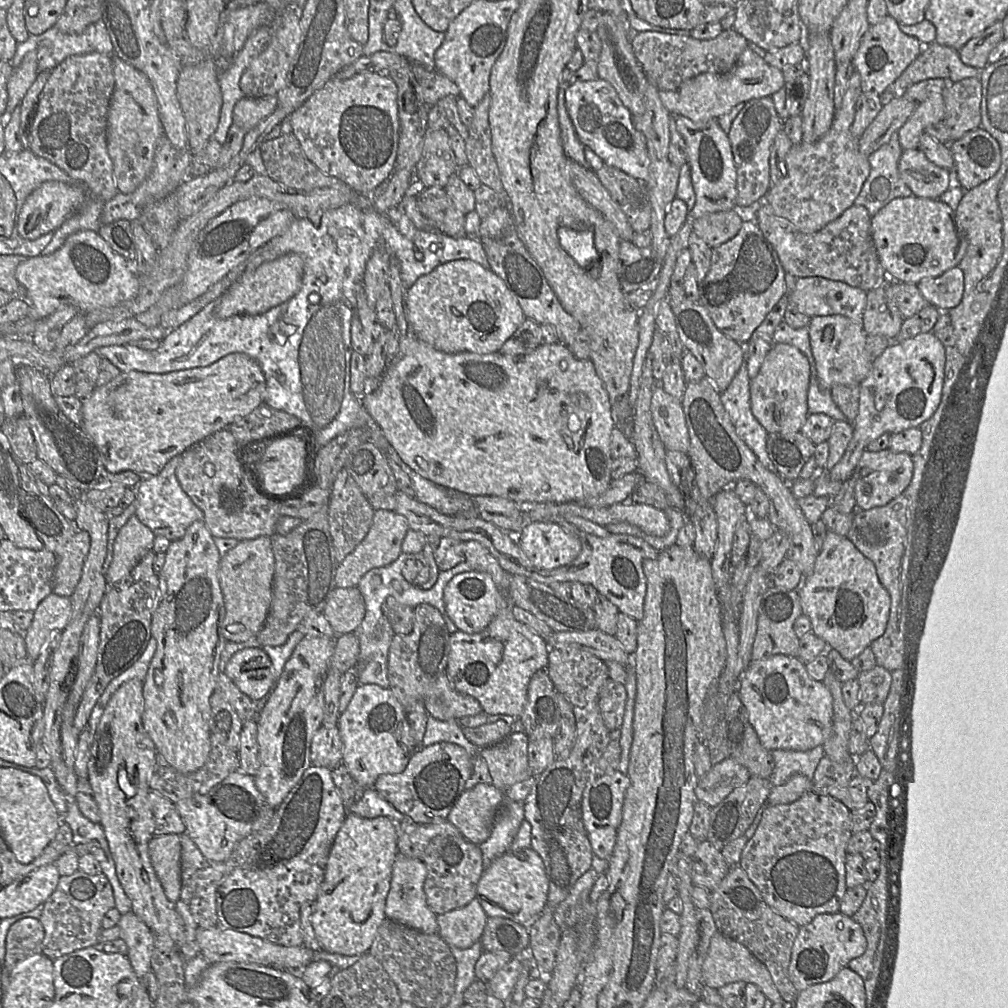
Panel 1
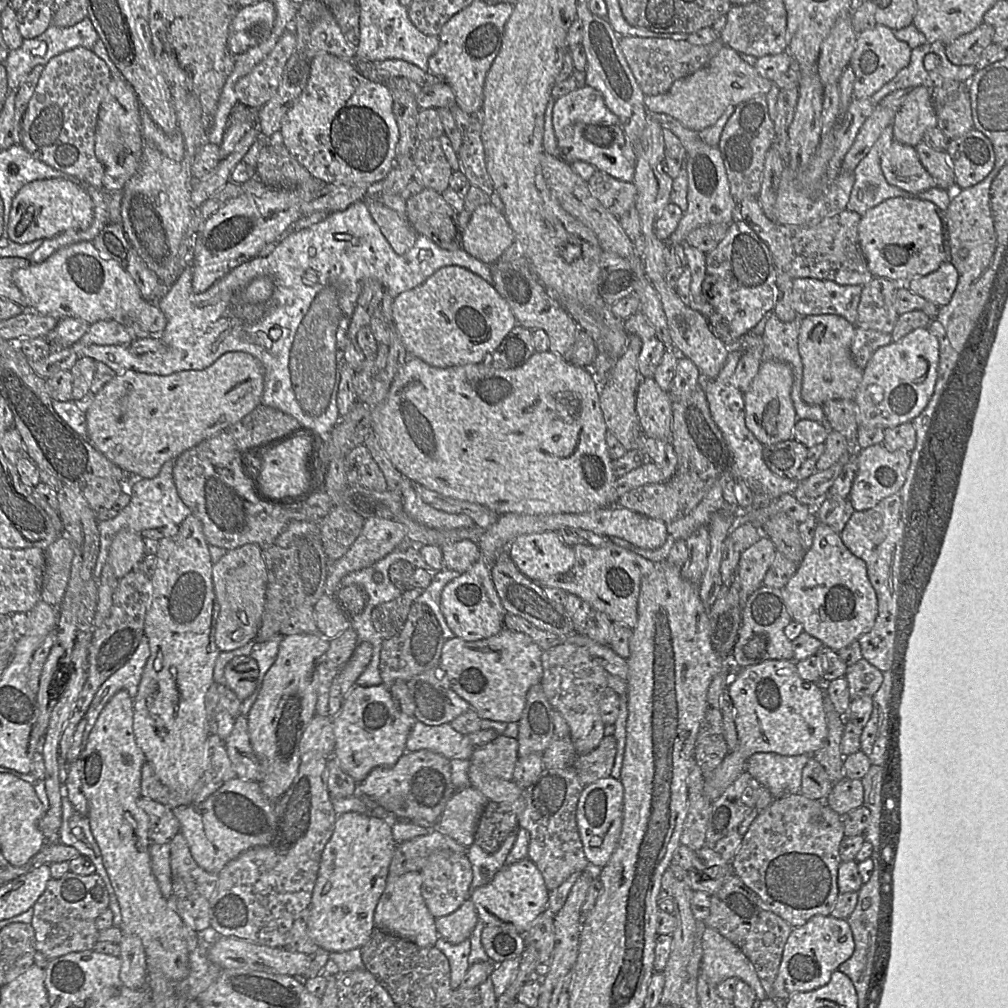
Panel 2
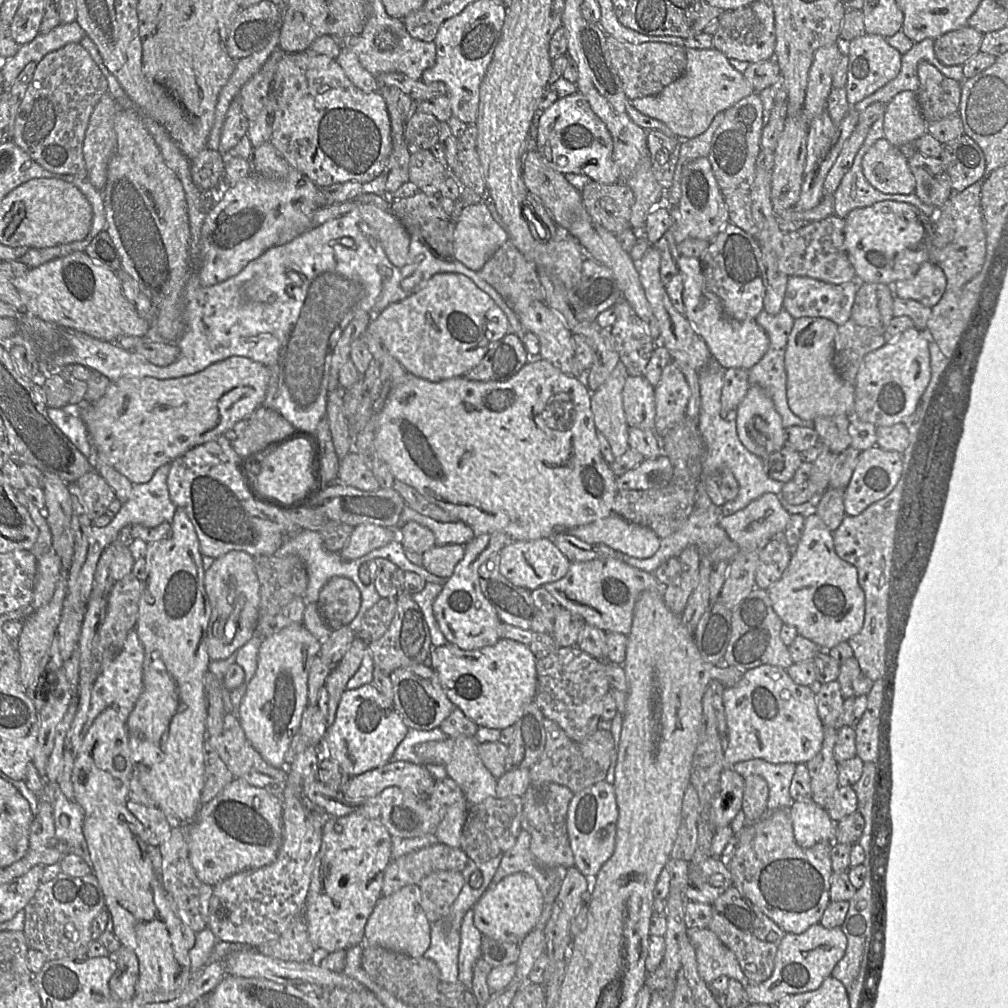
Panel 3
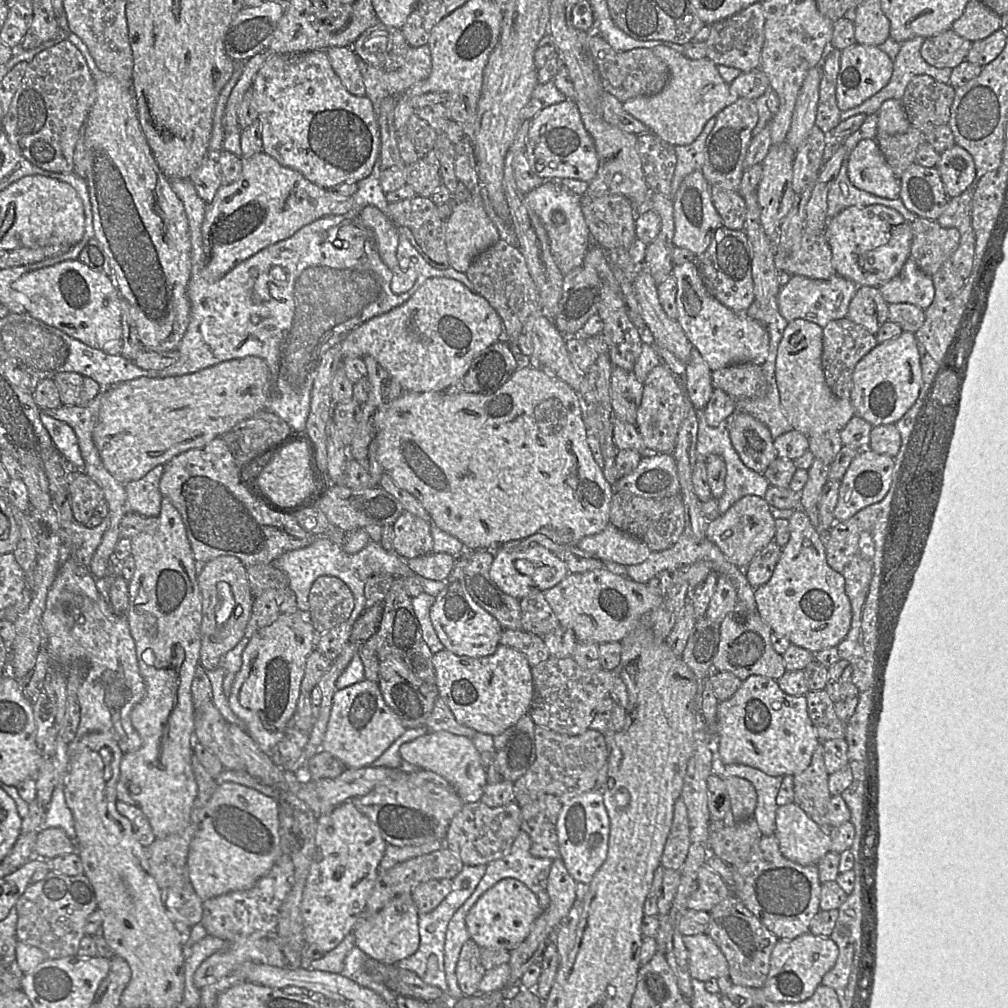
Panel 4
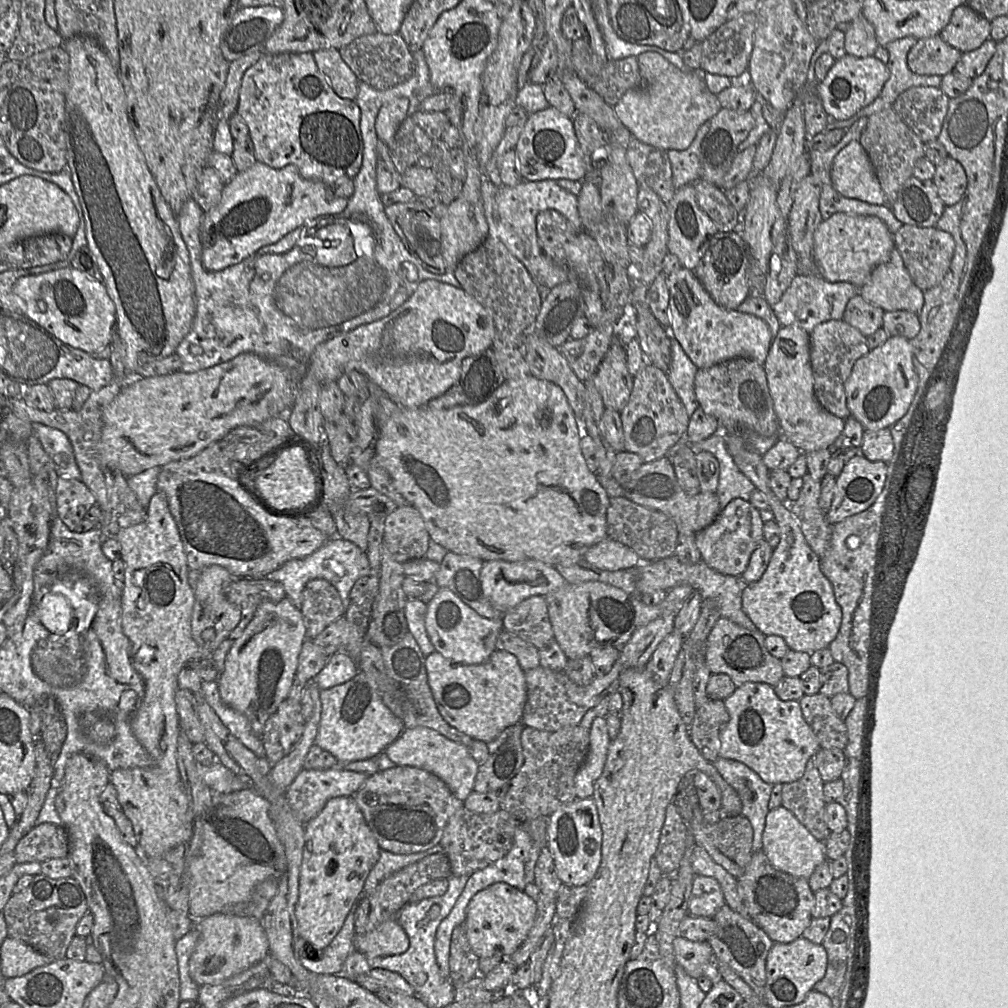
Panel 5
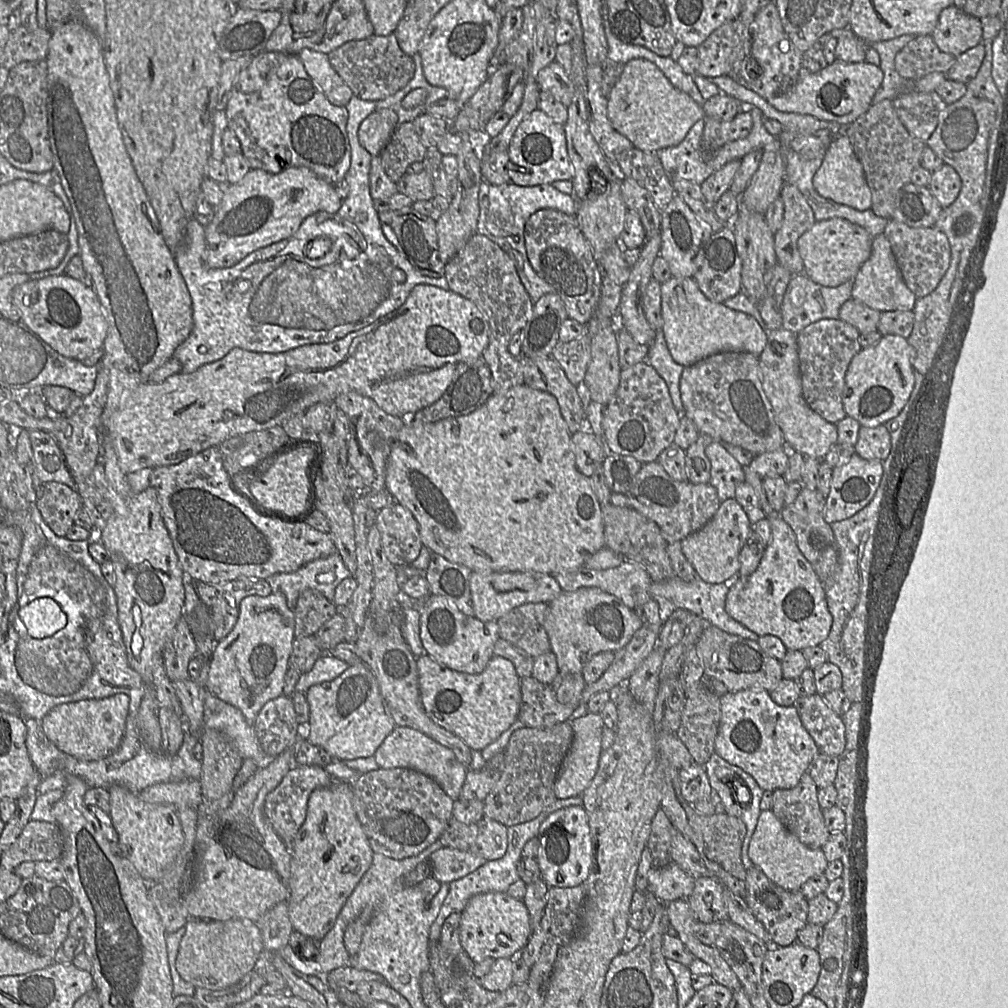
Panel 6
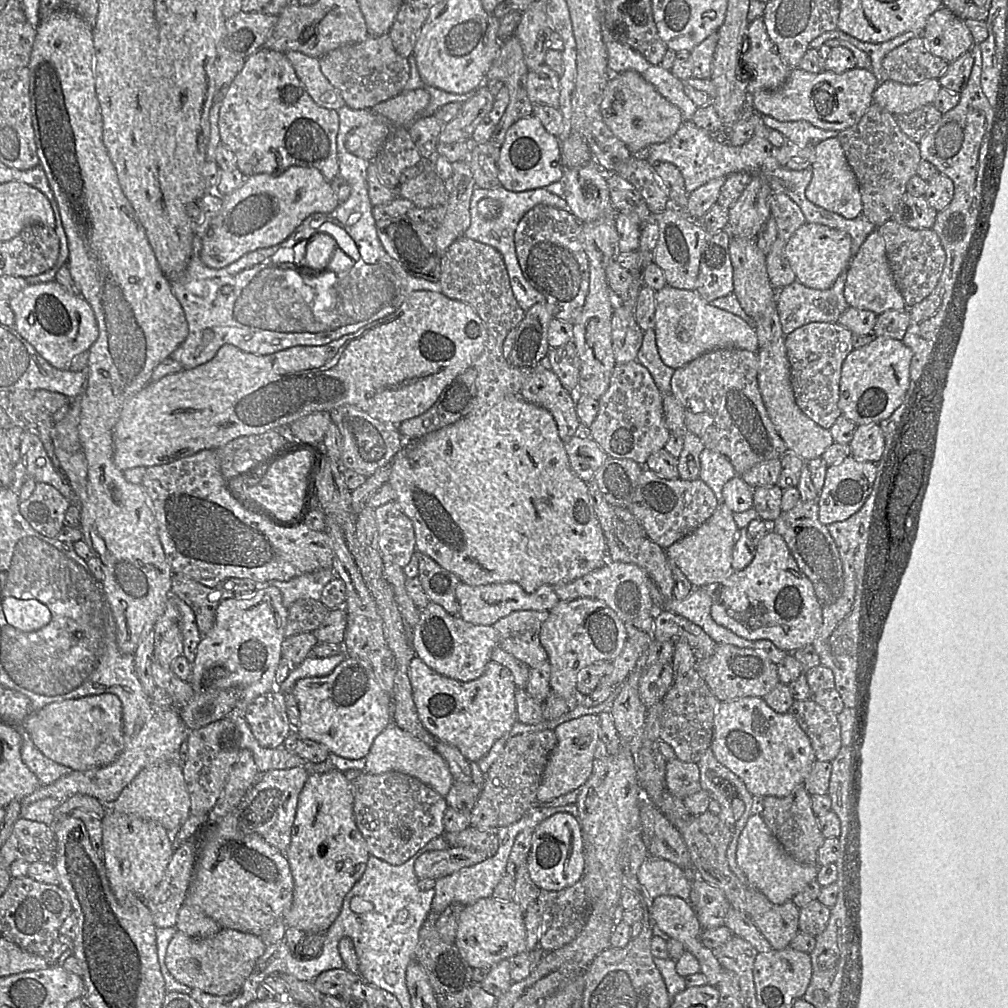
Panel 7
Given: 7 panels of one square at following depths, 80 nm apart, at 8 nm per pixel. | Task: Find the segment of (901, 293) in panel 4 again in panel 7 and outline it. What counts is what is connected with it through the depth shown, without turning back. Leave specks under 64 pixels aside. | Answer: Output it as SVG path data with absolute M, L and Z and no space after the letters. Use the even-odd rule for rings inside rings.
M877 230L867 236L849 263L846 270L844 297L850 307L869 310L877 315L889 310L908 309L893 279L885 243Z

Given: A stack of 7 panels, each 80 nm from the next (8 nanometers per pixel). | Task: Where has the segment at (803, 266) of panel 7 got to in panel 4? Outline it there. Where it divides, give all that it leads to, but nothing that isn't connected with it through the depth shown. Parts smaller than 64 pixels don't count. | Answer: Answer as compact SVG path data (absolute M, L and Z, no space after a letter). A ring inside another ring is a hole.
M883 205L849 207L829 218L824 229L836 275L857 286L876 286L897 276L910 258L913 232L911 222Z

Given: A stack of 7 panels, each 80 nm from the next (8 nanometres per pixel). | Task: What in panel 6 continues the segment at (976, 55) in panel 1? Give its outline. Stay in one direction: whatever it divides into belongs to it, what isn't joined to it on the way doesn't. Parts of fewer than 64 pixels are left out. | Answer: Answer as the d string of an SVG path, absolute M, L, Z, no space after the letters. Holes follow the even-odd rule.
M931 35L917 36L896 54L894 66L901 77L919 80L931 73L946 73L956 58L942 52Z

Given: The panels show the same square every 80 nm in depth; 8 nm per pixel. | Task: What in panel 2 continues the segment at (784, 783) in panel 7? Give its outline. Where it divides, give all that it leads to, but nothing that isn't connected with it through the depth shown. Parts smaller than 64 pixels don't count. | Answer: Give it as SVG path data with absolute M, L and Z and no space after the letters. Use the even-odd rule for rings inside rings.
M767 660L749 666L729 685L728 693L736 711L738 746L704 779L703 794L709 801L718 799L746 771L746 761L756 753L813 755L823 746L828 732L824 691L800 678L797 662Z

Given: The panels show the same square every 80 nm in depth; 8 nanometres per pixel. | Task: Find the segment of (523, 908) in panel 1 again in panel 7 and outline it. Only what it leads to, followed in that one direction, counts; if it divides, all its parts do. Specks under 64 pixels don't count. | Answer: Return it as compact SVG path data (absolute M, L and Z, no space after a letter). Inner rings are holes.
M482 898L464 907L457 926L455 944L468 964L474 968L493 967L524 950L526 938L524 912L513 900Z

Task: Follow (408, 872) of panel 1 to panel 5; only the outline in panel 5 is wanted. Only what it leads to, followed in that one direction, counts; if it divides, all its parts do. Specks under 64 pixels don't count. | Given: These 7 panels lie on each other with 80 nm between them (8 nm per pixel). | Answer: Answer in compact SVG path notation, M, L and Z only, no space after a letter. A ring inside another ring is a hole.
M394 917L378 924L365 934L355 934L354 946L366 957L402 954L409 948L410 941L402 926Z

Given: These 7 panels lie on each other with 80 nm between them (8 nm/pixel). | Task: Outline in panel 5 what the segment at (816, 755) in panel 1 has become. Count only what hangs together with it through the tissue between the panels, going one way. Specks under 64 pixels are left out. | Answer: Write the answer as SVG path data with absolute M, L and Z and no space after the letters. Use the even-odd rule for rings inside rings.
M718 757L712 764L737 790L743 805L740 815L746 817L753 827L754 852L760 850L774 785L764 782L743 763Z

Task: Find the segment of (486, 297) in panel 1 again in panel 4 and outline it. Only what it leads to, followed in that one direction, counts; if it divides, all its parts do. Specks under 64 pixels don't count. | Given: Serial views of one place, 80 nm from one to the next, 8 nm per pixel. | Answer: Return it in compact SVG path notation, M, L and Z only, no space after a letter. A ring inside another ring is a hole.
M446 277L428 278L419 289L402 305L393 308L392 310L374 317L360 326L354 328L340 341L342 356L344 357L373 357L393 378L395 378L404 391L413 392L433 392L446 390L456 383L469 369L473 359L479 355L487 347L499 340L503 324L497 312L492 308L489 302L478 295L474 290L470 290L463 283Z

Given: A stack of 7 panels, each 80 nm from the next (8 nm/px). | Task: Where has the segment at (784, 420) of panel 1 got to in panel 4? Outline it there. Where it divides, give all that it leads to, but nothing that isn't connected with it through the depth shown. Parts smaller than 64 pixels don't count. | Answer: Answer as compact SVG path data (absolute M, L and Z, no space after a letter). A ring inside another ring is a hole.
M736 413L730 439L742 462L757 473L764 474L777 457L769 428L748 413Z

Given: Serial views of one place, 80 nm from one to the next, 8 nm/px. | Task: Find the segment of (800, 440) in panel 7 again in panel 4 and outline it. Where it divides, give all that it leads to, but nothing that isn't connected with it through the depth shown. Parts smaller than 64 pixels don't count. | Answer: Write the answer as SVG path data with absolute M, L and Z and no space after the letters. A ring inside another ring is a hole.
M797 319L789 322L775 363L775 377L783 413L794 430L808 437L832 431L842 431L855 415L849 399L833 394L826 383L822 367L823 328L813 322Z

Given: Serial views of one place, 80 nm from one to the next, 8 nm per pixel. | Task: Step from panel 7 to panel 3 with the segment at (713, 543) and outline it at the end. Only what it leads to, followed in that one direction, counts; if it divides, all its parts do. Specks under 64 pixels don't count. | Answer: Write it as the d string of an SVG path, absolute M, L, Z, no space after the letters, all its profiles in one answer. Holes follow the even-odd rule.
M767 493L736 513L722 517L719 526L725 530L729 539L737 544L740 550L761 550L778 533L784 532L791 516L778 494Z

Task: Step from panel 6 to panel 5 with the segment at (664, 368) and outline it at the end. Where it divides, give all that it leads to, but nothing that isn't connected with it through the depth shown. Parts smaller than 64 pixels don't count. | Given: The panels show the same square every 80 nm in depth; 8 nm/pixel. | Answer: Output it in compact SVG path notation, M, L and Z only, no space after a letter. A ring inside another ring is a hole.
M672 336L670 339L671 362L666 372L669 382L685 407L687 415L698 408L694 381L698 367L689 359L681 345Z

